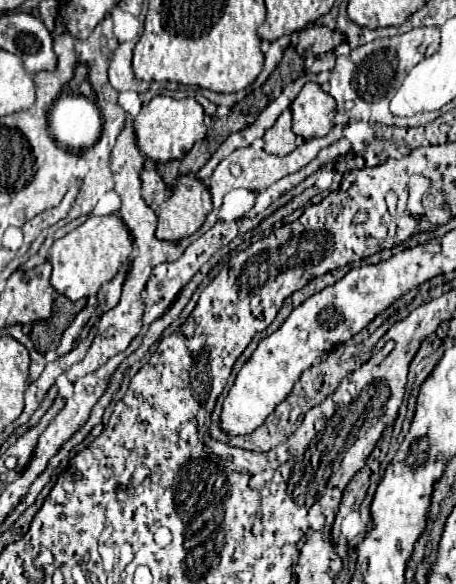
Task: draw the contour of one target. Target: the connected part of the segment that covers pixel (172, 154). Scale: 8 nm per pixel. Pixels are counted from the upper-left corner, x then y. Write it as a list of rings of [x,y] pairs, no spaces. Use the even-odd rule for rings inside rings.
[[[155,96],[149,104],[141,108],[141,114],[135,124],[135,136],[139,152],[153,160],[153,162],[169,162],[169,160],[181,160],[195,142],[201,142],[205,138],[205,122],[203,122],[203,106],[193,98],[167,98],[167,96]]]

